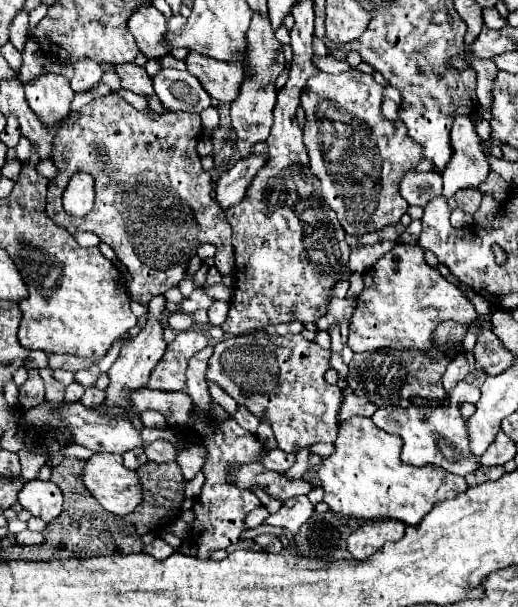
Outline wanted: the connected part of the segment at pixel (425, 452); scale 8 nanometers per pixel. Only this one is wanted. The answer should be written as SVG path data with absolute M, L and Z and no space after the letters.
M459 382L451 391L449 404L446 406L386 406L378 408L372 416L374 424L386 432L398 434L404 440L402 446L402 460L414 466L424 464L436 464L446 468L448 472L466 476L468 472L474 472L480 462L470 454L470 446L466 442L466 422L460 416L460 404L466 402L476 404L481 392L478 388Z

